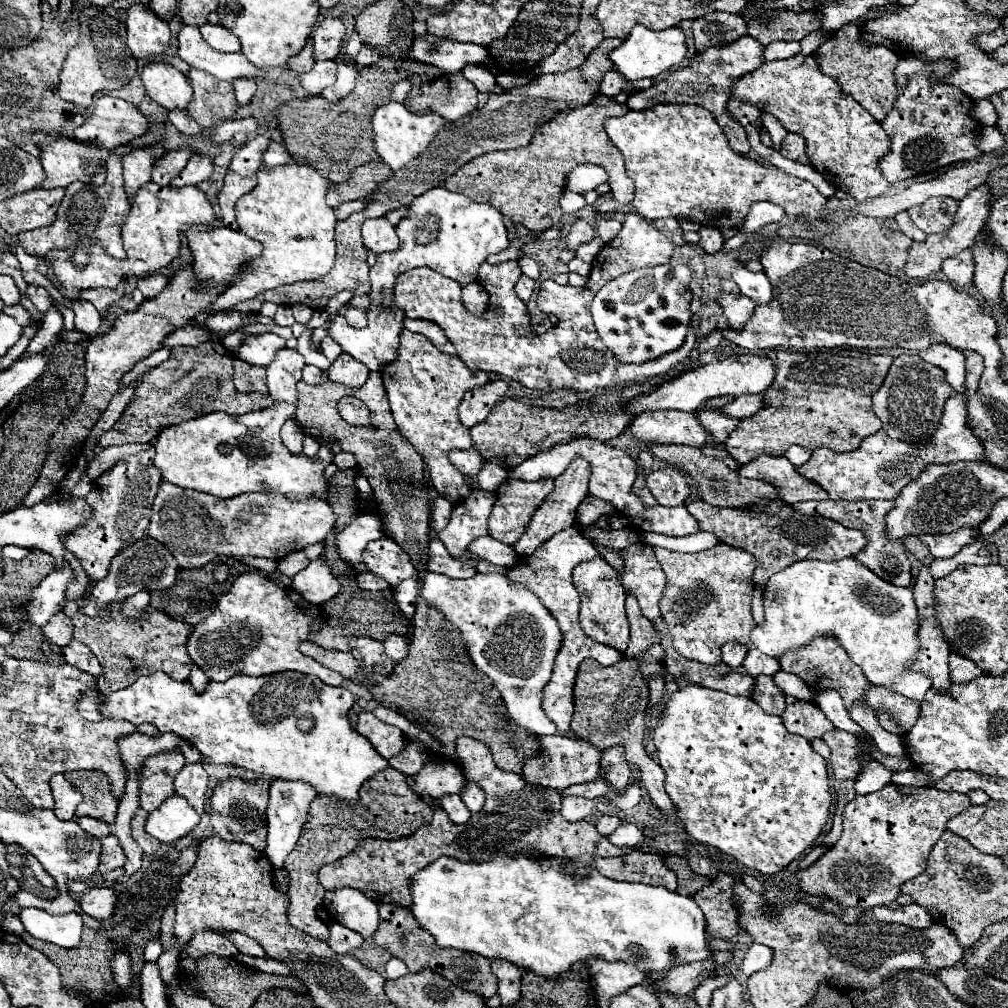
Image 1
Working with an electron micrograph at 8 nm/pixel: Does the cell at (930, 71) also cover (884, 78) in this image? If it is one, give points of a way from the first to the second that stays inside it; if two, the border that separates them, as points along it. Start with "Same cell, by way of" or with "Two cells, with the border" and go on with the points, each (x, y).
Two cells, with the border (881, 123), (887, 117), (887, 114), (891, 112), (898, 98), (897, 81), (895, 78), (894, 71), (900, 59)

